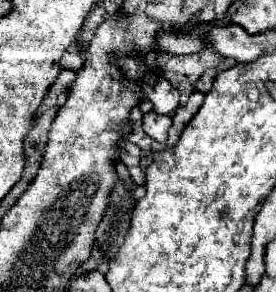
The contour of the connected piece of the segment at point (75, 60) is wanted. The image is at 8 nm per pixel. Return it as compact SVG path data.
M68 50L68 52L62 56L60 66L66 68L66 70L74 70L74 72L78 72L80 66L82 66L82 56L80 56L76 50Z

